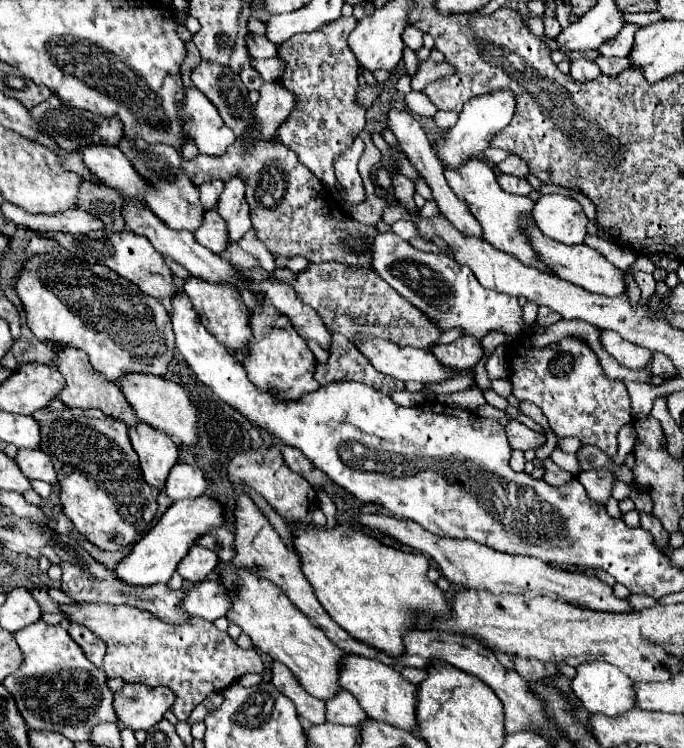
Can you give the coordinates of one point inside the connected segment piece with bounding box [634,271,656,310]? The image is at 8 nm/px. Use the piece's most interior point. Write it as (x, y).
(646, 282)

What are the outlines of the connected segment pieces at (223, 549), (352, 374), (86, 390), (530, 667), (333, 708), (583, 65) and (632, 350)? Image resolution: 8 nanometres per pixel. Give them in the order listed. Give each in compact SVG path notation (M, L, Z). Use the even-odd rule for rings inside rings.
M218 528L214 532L210 532L208 536L202 536L196 544L204 546L204 548L210 548L218 554L218 558L222 562L228 562L236 556L236 546L234 546L234 534L228 532L226 528Z
M332 334L332 354L328 364L318 364L316 380L320 384L340 380L360 380L382 390L380 374L356 348L346 348L346 338Z
M64 348L62 352L58 352L58 362L56 362L56 368L62 372L62 376L66 378L66 388L64 392L60 392L60 400L68 406L68 408L82 408L82 410L88 410L88 408L98 408L104 412L104 416L110 416L110 418L116 418L120 422L124 422L128 428L136 428L136 424L140 422L138 416L132 412L132 406L128 404L128 400L120 394L120 388L106 380L100 372L96 372L92 368L92 364L88 362L88 356L86 352L82 350L74 350L74 348Z
M516 656L514 662L516 662L516 672L520 676L524 676L526 680L542 680L542 678L548 678L548 676L558 672L556 664L554 664L554 668L550 668L550 666L542 664L540 660L530 660L530 658Z
M342 690L332 700L326 700L326 718L334 724L358 726L368 720L368 714L360 708L358 700L348 690Z
M574 60L574 62L572 62L572 68L570 68L570 76L572 76L576 82L594 80L594 78L598 78L600 74L602 74L600 68L598 68L592 60Z
M604 330L602 332L602 346L622 366L626 366L630 370L644 370L650 364L650 360L652 360L652 352L648 348L636 346L636 344L624 340L618 332L612 332L612 330Z

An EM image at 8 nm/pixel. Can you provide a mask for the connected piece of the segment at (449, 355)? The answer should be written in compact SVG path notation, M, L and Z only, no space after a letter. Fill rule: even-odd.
M464 336L450 344L434 346L434 356L442 364L452 364L456 368L474 368L484 356L484 346L478 338Z

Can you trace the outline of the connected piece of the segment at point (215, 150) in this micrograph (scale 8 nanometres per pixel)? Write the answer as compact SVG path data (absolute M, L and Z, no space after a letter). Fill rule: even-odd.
M186 88L182 116L186 120L184 132L188 132L186 140L194 140L200 154L218 156L236 140L234 132L220 120L212 102L198 88Z

